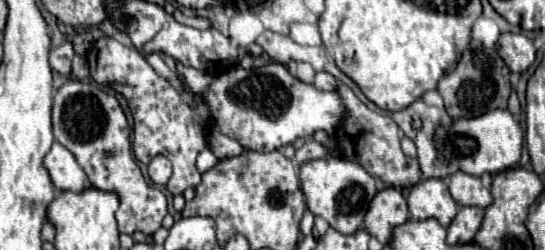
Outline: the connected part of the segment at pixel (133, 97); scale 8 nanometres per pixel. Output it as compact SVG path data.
M102 38L96 42L96 66L92 68L92 78L98 84L110 84L116 92L120 92L130 106L134 116L134 154L140 162L148 164L156 154L170 158L174 166L174 174L170 176L166 188L176 196L186 188L194 188L200 184L200 174L194 166L200 150L206 148L206 138L202 128L208 126L208 106L204 98L198 102L198 108L190 108L180 102L180 94L154 72L154 68L146 62L146 58L118 40Z

